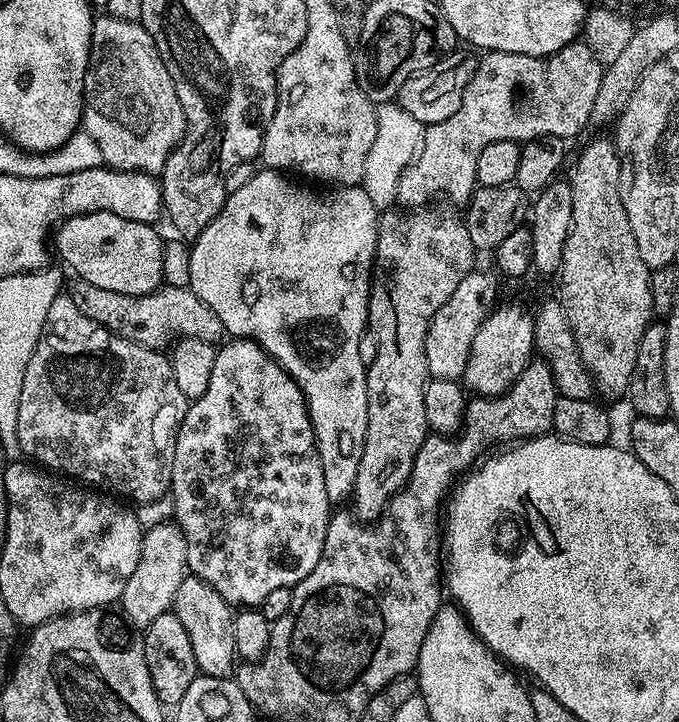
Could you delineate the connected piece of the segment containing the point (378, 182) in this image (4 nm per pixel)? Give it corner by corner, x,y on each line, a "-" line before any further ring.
395,102
379,105
376,109
378,134
374,138
374,146
370,146
370,154
366,154
366,170
362,187
370,194
370,202
374,202
377,210
388,210
400,192
400,180
408,165
416,159
420,145
424,142
425,125
418,122
411,114
406,114
402,106

